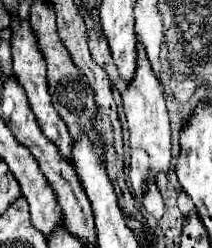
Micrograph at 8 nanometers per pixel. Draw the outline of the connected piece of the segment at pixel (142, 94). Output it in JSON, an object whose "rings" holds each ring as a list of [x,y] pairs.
{"rings":[[[140,41],[136,43],[136,51],[138,51],[136,73],[134,73],[132,81],[128,81],[126,91],[122,93],[122,105],[124,105],[124,115],[126,115],[128,131],[130,131],[128,175],[130,175],[134,195],[142,197],[142,185],[146,183],[146,179],[156,177],[158,173],[164,173],[170,167],[170,123],[168,123],[168,113],[166,113],[164,89],[160,85],[156,71],[152,69]]]}

